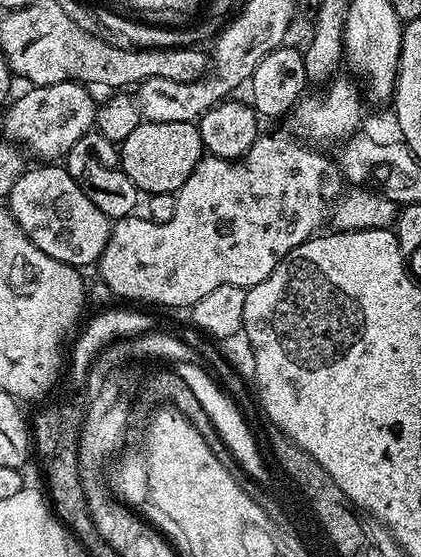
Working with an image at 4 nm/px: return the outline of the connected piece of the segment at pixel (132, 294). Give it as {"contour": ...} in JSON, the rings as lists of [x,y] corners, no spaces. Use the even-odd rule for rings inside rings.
{"contour":[[[260,133],[243,161],[204,156],[197,164],[197,168],[189,176],[189,180],[185,180],[185,184],[175,194],[173,218],[168,223],[152,222],[147,216],[114,219],[111,235],[97,263],[99,278],[117,297],[124,298],[122,300],[124,303],[141,304],[137,302],[152,302],[155,306],[166,306],[166,308],[175,306],[191,308],[195,303],[201,301],[203,297],[208,296],[209,292],[213,292],[215,288],[219,288],[222,285],[237,285],[244,288],[256,286],[261,284],[261,280],[265,280],[275,271],[279,261],[290,250],[306,242],[308,238],[312,237],[320,229],[318,226],[322,222],[324,225],[328,221],[329,215],[344,189],[345,179],[339,167],[335,165],[334,157],[327,155],[326,158],[321,151],[314,150],[313,147],[306,146],[305,143],[298,142],[295,138],[286,138],[283,134]]]}

